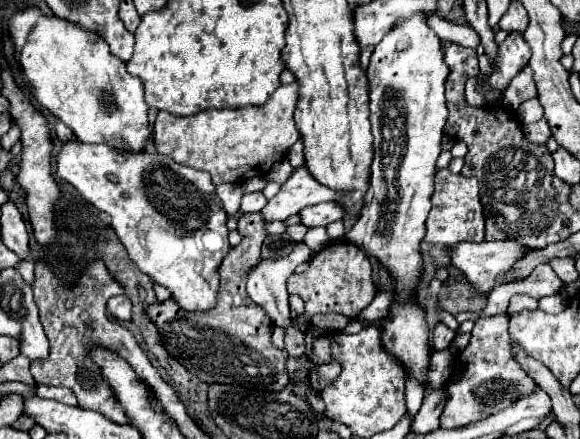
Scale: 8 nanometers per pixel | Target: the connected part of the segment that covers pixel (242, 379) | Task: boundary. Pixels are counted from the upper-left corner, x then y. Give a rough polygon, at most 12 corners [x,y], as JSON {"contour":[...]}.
{"contour":[[262,213],[220,265],[216,305],[174,299],[146,317],[204,383],[280,391],[286,353],[246,293],[266,239]]}

